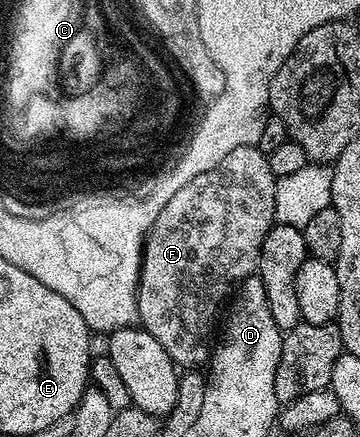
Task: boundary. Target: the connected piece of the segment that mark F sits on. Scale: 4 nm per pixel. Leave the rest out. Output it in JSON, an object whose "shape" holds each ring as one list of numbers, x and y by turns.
{"shape":[[238,146,238,150,230,150,230,154,226,154,226,158,222,158,222,162,218,162,218,166,214,166,214,170,206,170,206,174,198,174,198,178,190,178,190,182,186,182,186,186,182,186,182,190,178,190,178,194,174,194,164,203,162,214,158,214,158,218,152,223,152,229,148,231,144,242,144,257,140,263,140,281,136,287,138,320,147,332,154,334,154,338,158,338,162,350,166,350,166,354,170,354,170,358,181,369,192,370,197,366,204,366,209,363,210,344,208,348,208,339,211,338,212,331,214,331,213,336,217,331,218,320,216,324,216,315,219,314,220,307,222,307,222,312,226,301,240,287,240,283,257,271,260,263,262,242,266,238,268,231,272,229,276,219,275,188,277,179,278,177,270,170,267,155,259,146]]}

